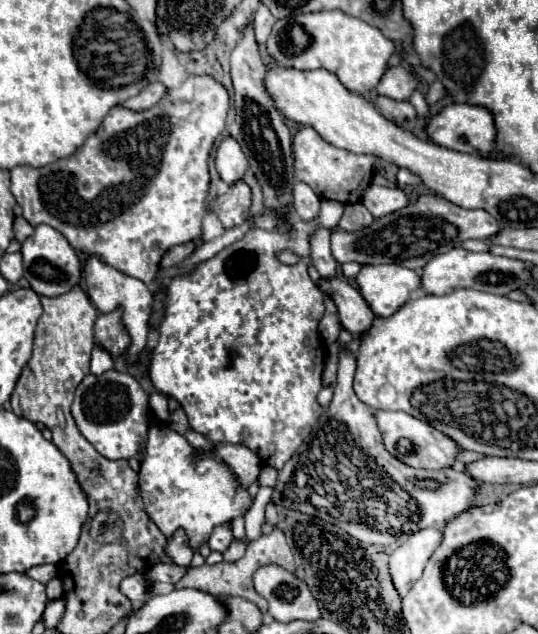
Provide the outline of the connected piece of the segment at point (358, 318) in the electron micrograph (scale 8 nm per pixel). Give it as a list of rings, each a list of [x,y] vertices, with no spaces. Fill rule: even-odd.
[[[338,277],[320,279],[318,289],[322,293],[330,295],[332,301],[336,303],[338,313],[340,313],[340,321],[342,321],[342,327],[348,329],[352,333],[353,338],[344,349],[356,353],[358,351],[358,335],[372,325],[374,313],[370,311],[370,307],[366,305],[366,301],[358,293],[358,289],[354,289],[352,285],[340,281]]]

